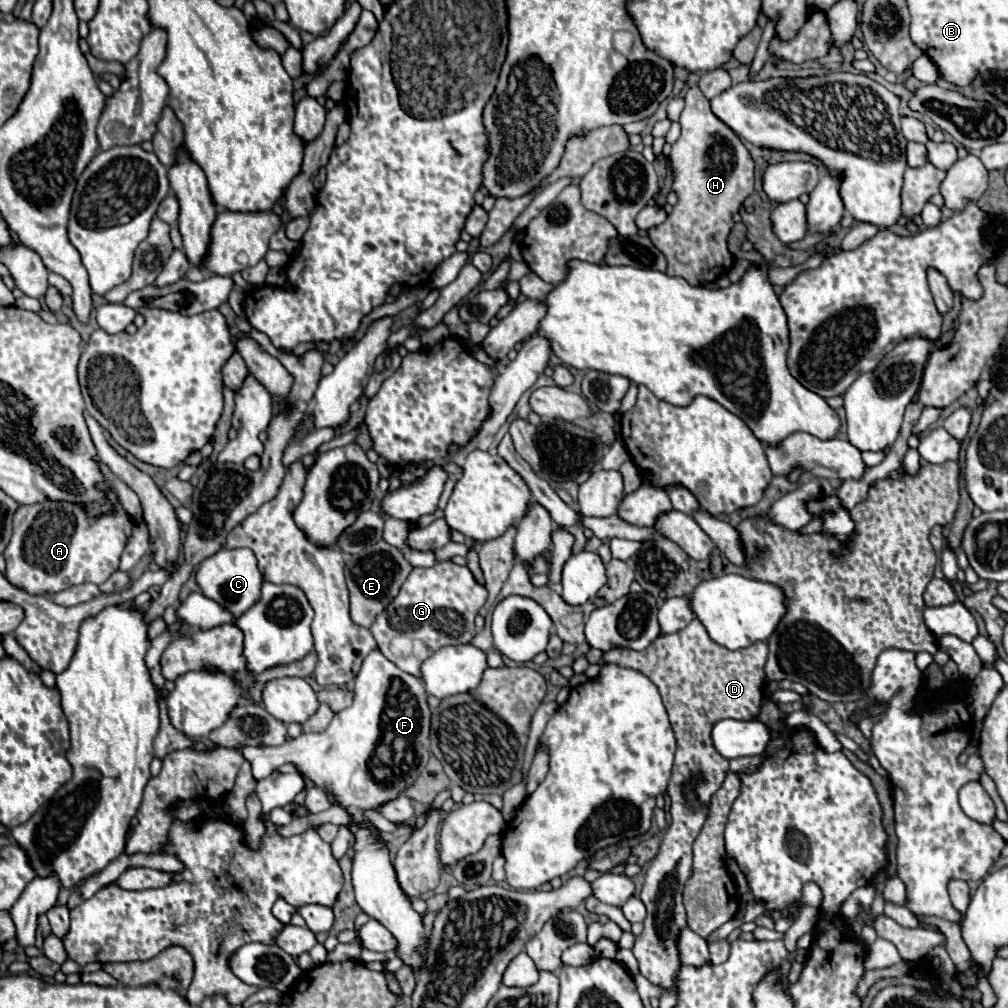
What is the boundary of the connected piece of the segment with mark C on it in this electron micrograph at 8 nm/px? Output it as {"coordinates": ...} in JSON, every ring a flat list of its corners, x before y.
{"coordinates":[[223,548,215,552,213,556,205,558,197,572,195,572,195,582,207,598,215,600,219,606,231,612,231,616,237,620,243,612,247,612,259,598,261,598,261,584,263,576,257,568,257,558,249,548]]}

